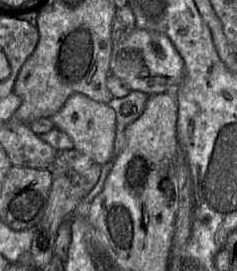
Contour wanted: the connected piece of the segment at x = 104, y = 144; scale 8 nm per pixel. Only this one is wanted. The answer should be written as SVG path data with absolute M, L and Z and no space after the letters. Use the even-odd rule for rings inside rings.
M74 93L50 118L55 128L71 138L74 149L88 155L99 165L107 163L114 157L116 114L108 104L94 101L82 93Z

